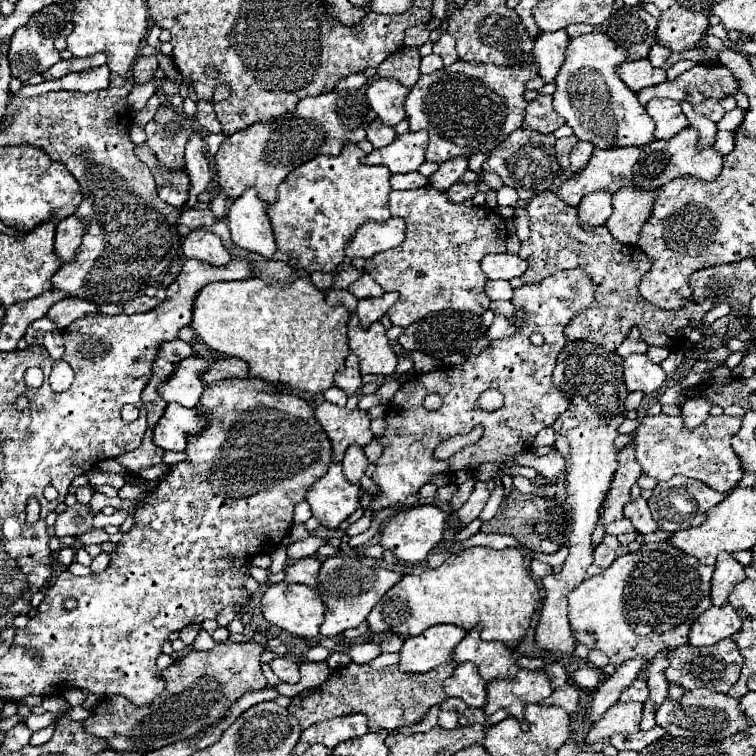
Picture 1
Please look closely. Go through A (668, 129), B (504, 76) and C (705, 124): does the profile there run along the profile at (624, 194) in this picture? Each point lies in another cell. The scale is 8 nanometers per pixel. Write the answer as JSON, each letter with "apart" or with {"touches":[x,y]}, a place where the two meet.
{"A":"apart","B":"apart","C":"apart"}

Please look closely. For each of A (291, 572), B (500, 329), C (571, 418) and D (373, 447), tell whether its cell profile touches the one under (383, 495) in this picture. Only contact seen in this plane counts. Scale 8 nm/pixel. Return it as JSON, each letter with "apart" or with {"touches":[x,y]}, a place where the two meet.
{"A":"apart","B":{"touches":[506,337]},"C":{"touches":[559,389]},"D":{"touches":[382,449]}}

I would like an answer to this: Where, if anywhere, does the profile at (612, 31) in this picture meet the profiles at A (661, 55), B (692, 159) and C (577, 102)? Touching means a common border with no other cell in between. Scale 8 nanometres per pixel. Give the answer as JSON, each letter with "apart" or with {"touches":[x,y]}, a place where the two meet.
{"A":{"touches":[650,50]},"B":"apart","C":{"touches":[617,44]}}

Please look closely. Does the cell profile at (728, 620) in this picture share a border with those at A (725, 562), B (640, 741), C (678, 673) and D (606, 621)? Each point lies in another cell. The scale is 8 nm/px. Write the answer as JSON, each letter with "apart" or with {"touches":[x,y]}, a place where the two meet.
{"A":{"touches":[719,606]},"B":"apart","C":{"touches":[710,644]},"D":{"touches":[694,622]}}

